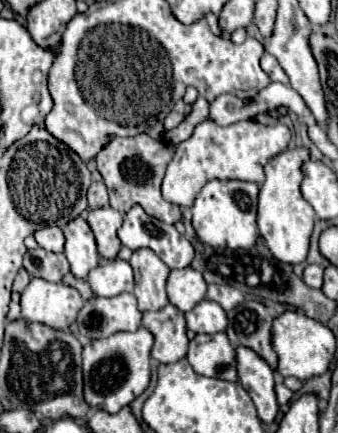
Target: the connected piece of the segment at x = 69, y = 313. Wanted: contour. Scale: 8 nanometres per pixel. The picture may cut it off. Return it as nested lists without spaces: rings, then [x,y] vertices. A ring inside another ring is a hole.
[[[33,278],[21,294],[21,320],[39,322],[55,330],[67,330],[81,308],[83,298],[79,292],[61,282]]]

